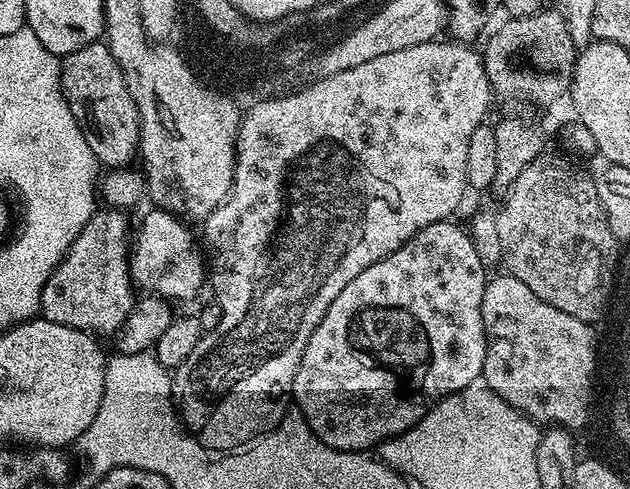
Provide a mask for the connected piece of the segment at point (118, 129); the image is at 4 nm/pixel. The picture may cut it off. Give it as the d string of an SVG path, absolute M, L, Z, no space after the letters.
M106 43L86 44L81 46L81 50L73 50L73 54L62 57L57 68L57 78L61 82L65 102L69 102L69 110L73 110L73 118L77 118L85 134L85 142L89 142L89 150L93 150L100 165L111 170L130 165L130 160L134 156L136 159L139 152L139 111L133 102L133 94L129 94L125 74L117 58L113 58L113 54L107 49Z

